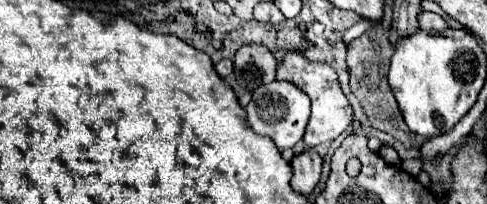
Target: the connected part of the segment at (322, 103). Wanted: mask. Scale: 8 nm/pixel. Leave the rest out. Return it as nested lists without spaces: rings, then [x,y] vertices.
[[[288,52],[284,60],[276,68],[276,80],[286,80],[298,86],[302,92],[306,92],[312,100],[312,114],[304,132],[304,142],[306,146],[318,146],[322,142],[332,142],[336,140],[352,122],[352,108],[348,104],[348,98],[344,96],[340,84],[338,84],[338,74],[322,62],[310,62],[304,54],[300,52]]]

